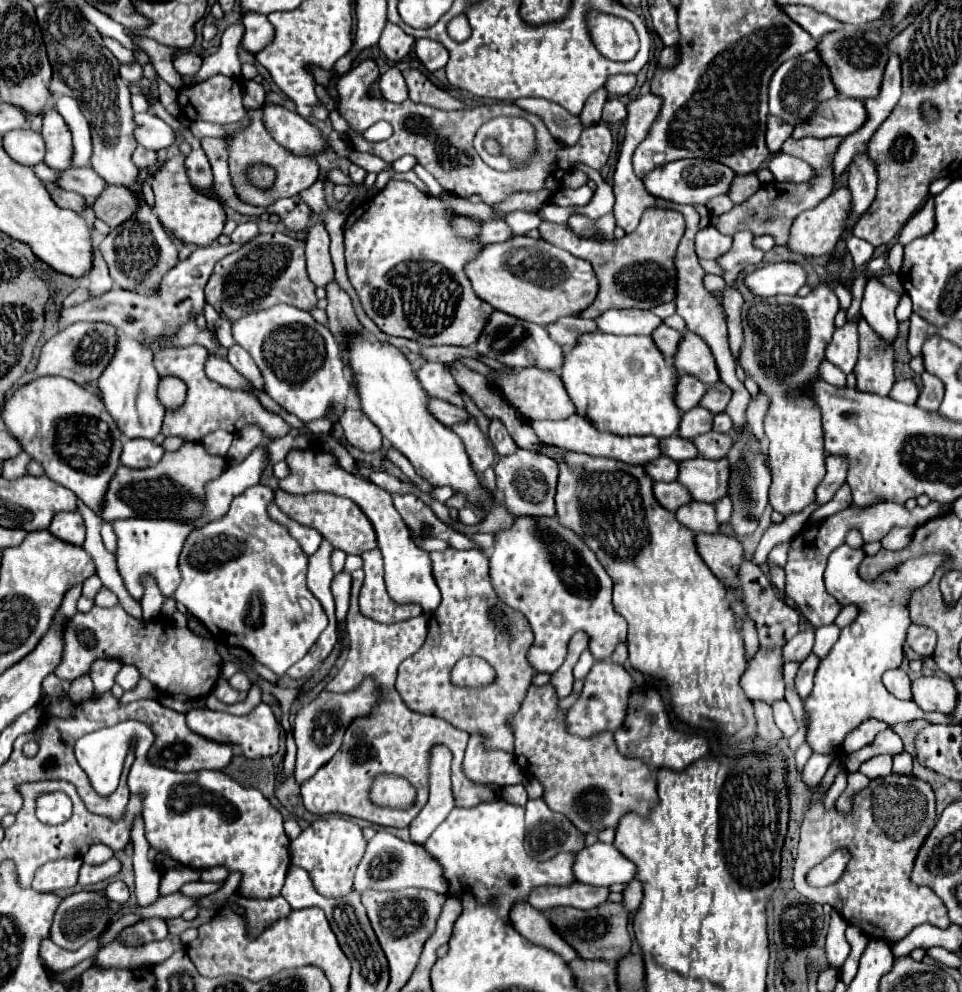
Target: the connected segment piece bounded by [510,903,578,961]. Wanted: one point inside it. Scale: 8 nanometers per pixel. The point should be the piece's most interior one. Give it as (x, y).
(530, 922)

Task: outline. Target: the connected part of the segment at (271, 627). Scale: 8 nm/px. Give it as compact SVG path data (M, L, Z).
M248 487L248 491L232 501L230 511L222 519L204 523L192 531L180 553L178 567L182 583L176 589L174 599L184 603L190 615L196 617L216 641L228 647L246 649L258 663L282 677L316 643L328 625L328 617L320 601L306 587L308 555L300 549L296 539L292 539L288 529L272 521L266 511L272 501L274 491L270 487Z

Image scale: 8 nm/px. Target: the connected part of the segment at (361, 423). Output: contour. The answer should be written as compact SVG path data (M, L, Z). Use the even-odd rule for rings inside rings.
M349 394L347 397L344 413L340 417L340 425L344 429L346 441L352 447L364 453L376 453L382 447L382 435L378 427L372 421L368 421L368 417L362 413L359 399L355 394Z

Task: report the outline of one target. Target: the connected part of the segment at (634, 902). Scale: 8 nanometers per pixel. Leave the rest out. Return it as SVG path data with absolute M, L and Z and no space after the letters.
M640 881L628 883L628 887L626 887L626 891L624 891L624 907L628 909L630 915L634 915L636 909L640 907L642 895L644 895L644 891L642 891L642 883L640 883Z

